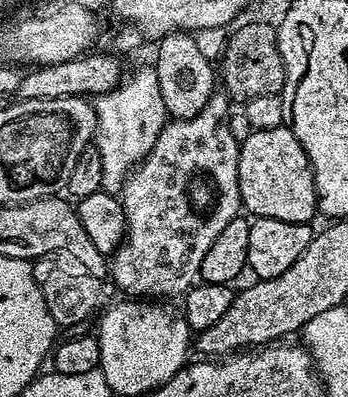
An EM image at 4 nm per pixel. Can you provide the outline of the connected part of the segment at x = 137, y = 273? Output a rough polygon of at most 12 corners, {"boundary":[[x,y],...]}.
{"boundary":[[228,94],[166,122],[119,198],[126,296],[184,296],[242,210]]}

